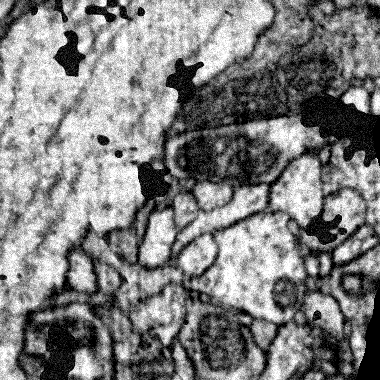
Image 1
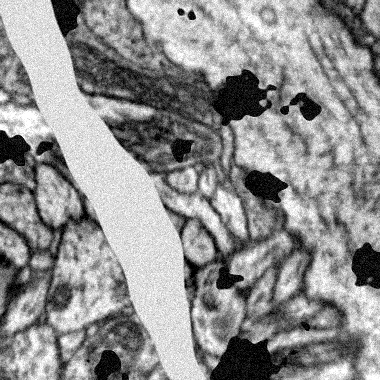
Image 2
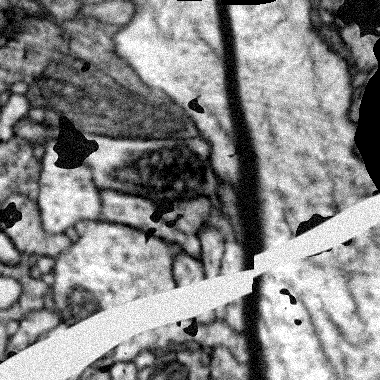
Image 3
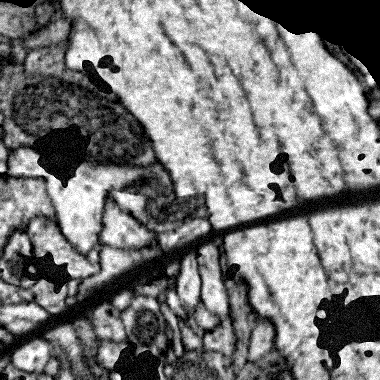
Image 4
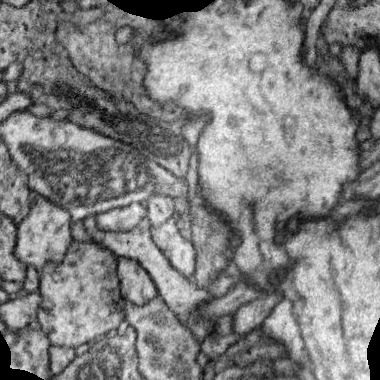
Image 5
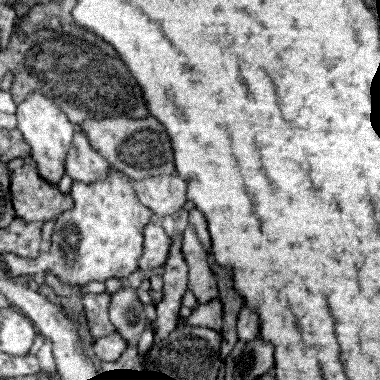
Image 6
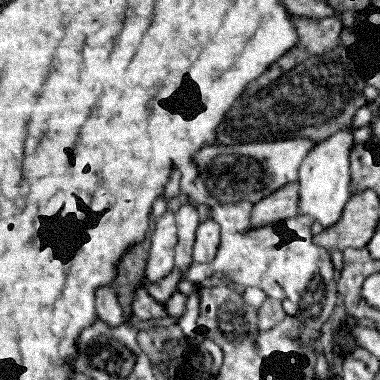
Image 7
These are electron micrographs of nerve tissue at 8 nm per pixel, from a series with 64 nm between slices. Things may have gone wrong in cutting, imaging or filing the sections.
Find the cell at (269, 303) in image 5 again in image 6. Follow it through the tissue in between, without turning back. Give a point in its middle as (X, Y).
(249, 323)

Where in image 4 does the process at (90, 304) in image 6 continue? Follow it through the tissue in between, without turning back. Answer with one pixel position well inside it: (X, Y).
(109, 325)

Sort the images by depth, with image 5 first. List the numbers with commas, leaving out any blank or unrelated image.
5, 2, 1, 3, 7, 4, 6

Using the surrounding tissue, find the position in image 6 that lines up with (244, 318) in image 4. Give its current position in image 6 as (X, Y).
(233, 293)

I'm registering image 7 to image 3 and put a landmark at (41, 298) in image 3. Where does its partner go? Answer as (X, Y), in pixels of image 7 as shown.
(348, 297)

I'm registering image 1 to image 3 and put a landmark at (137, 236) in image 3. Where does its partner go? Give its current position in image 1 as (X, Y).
(243, 221)

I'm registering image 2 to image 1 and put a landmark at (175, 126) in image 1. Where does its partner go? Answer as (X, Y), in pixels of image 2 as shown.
(214, 117)

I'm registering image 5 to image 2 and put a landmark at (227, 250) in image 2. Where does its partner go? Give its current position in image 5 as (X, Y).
(170, 295)

